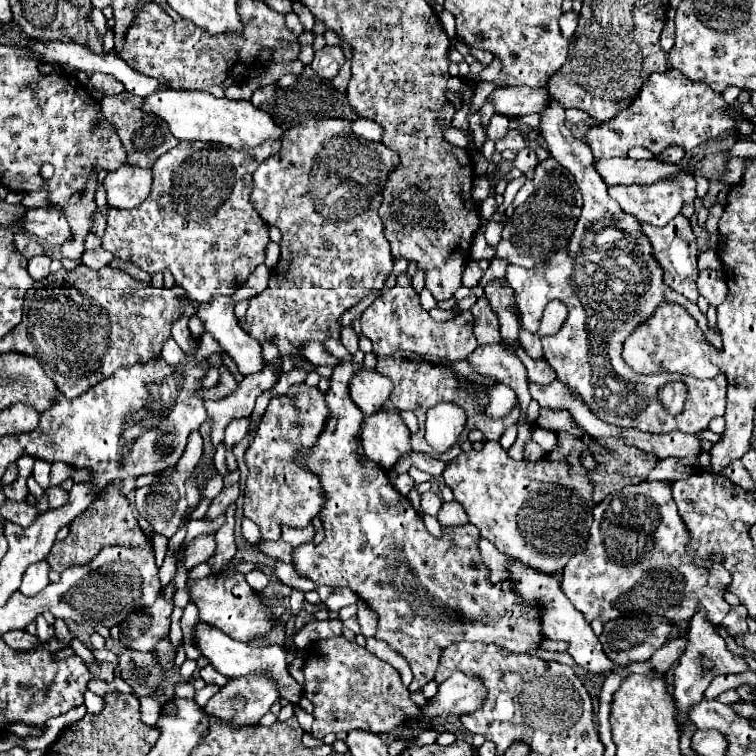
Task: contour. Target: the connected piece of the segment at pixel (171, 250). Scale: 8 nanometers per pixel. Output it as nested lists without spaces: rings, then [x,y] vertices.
[[[181,142],[153,164],[153,188],[143,204],[131,210],[107,208],[107,230],[103,234],[103,248],[115,258],[131,260],[149,274],[169,268],[175,282],[195,302],[209,302],[213,296],[231,296],[241,288],[247,276],[265,262],[265,248],[271,242],[267,222],[253,210],[249,192],[255,168],[281,148],[279,142],[267,142],[249,150],[233,150],[223,144]]]

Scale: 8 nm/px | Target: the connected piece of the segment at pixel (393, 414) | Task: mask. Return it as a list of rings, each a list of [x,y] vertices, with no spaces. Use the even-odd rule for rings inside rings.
[[[379,410],[377,414],[365,418],[361,438],[367,458],[383,470],[391,470],[401,458],[413,452],[411,432],[397,410]]]

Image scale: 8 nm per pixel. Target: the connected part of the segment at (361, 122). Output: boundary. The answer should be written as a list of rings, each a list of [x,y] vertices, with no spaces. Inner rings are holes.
[[[357,118],[353,122],[353,132],[355,132],[355,136],[361,136],[361,138],[367,138],[367,140],[373,140],[373,142],[379,142],[383,128],[379,124],[375,124],[373,120]]]

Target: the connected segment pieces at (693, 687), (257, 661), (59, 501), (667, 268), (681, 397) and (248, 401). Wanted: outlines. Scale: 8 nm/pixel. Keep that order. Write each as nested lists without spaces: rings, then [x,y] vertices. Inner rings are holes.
[[[703,606],[699,608],[699,612],[689,620],[687,626],[687,650],[683,652],[683,656],[679,658],[679,662],[675,664],[675,682],[673,682],[673,696],[677,700],[677,710],[679,710],[679,722],[681,724],[691,724],[687,710],[691,710],[691,704],[699,704],[699,700],[703,700],[703,692],[707,690],[707,686],[711,684],[711,680],[719,674],[739,674],[747,670],[747,664],[743,662],[743,658],[733,656],[727,650],[725,640],[721,638],[721,634],[717,632],[717,626],[711,624],[711,620],[707,620],[707,612],[703,612]],[[709,660],[713,662],[713,668],[703,668],[703,662]]]
[[[195,624],[193,628],[193,646],[199,650],[201,656],[205,656],[209,660],[209,664],[221,672],[223,676],[229,676],[229,678],[237,678],[237,676],[247,676],[251,672],[269,672],[277,684],[279,684],[279,690],[281,690],[281,696],[289,702],[299,702],[299,696],[303,692],[303,686],[297,684],[291,674],[287,672],[285,668],[285,652],[281,646],[249,646],[249,644],[243,644],[243,642],[237,642],[233,640],[231,636],[227,636],[225,632],[219,632],[217,628],[211,628],[209,624]]]
[[[57,484],[57,486],[47,488],[47,496],[49,496],[49,508],[59,508],[59,506],[63,506],[67,502],[69,492],[63,490],[61,484]]]
[[[675,216],[663,228],[655,228],[655,226],[643,224],[643,222],[641,222],[641,228],[643,228],[643,234],[649,236],[649,240],[651,240],[653,256],[655,256],[655,260],[659,260],[659,266],[663,268],[665,284],[695,302],[699,296],[697,286],[695,286],[699,270],[697,270],[697,240],[695,240],[695,234],[691,228],[691,220],[685,216]]]
[[[667,382],[663,388],[659,388],[659,396],[657,396],[659,404],[663,404],[663,408],[667,408],[667,412],[671,412],[671,416],[679,416],[679,412],[683,412],[683,404],[687,400],[687,384],[679,382]]]
[[[277,358],[275,362],[265,362],[261,372],[255,372],[251,376],[245,376],[243,382],[237,386],[237,390],[221,400],[205,400],[207,414],[215,420],[215,426],[211,430],[211,440],[217,446],[223,440],[225,426],[231,422],[231,418],[243,418],[253,412],[255,400],[261,392],[273,388],[279,380],[277,370],[281,370],[283,358]]]

